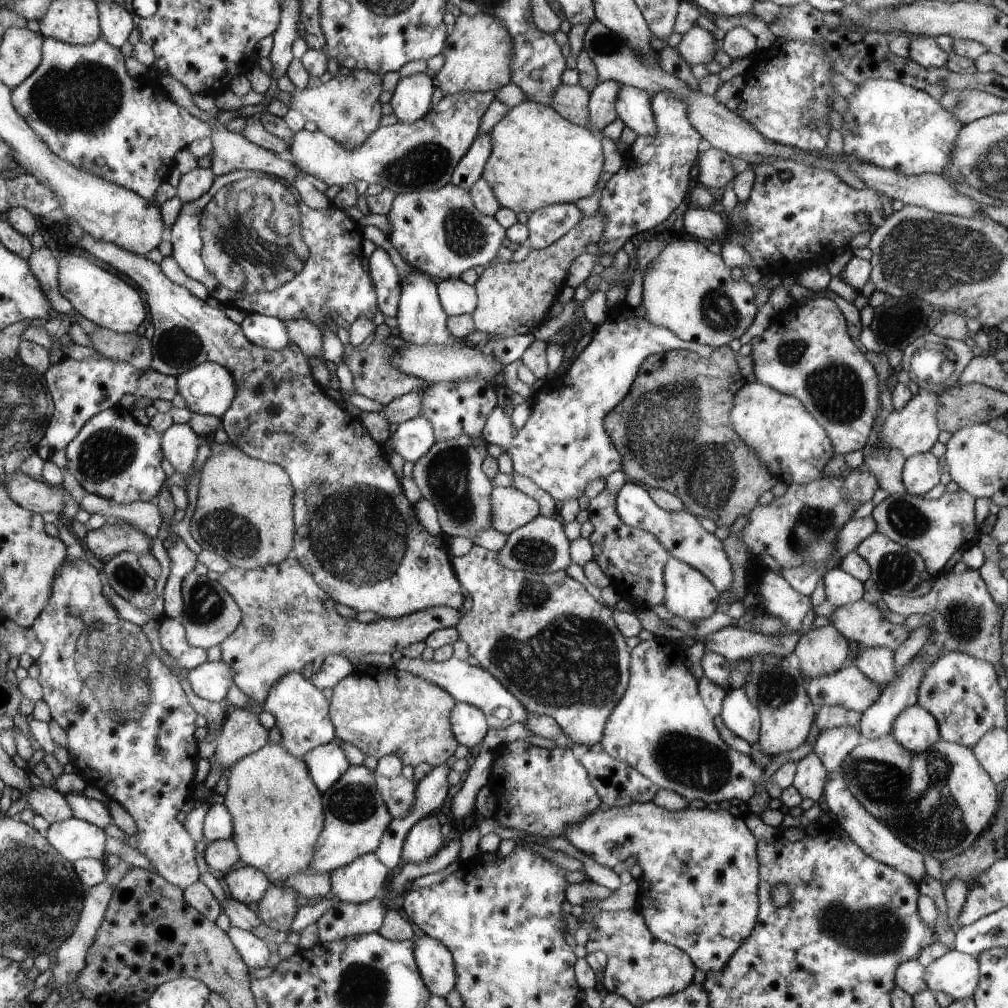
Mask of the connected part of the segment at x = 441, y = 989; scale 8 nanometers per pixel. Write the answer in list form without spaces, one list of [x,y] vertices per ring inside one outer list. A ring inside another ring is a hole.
[[[416,934],[417,965],[422,980],[429,987],[431,995],[446,997],[457,986],[457,969],[453,953],[434,937]]]

